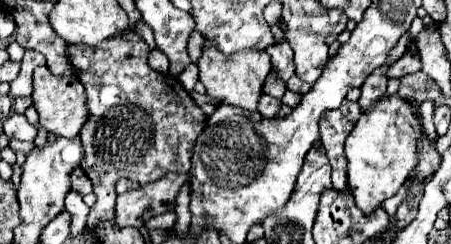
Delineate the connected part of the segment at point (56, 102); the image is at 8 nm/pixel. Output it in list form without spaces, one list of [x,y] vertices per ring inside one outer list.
[[[37,67],[33,73],[33,107],[39,113],[39,123],[49,133],[59,137],[75,137],[87,123],[87,95],[77,77],[55,77],[47,67]]]

